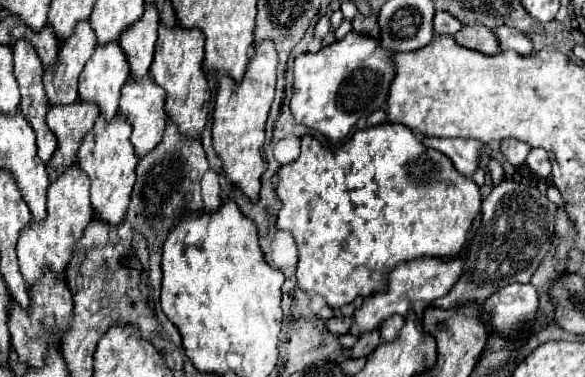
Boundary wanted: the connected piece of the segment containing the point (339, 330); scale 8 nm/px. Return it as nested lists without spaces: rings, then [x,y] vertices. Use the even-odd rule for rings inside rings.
[[[338,315],[338,317],[332,317],[330,321],[326,321],[326,327],[328,327],[330,333],[334,333],[334,335],[340,337],[340,335],[350,333],[352,323],[354,323],[352,317],[342,317],[342,315]]]

